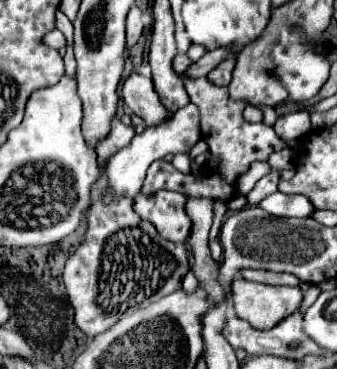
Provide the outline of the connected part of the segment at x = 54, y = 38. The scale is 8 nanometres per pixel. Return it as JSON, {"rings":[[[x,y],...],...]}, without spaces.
{"rings":[[[52,30],[44,36],[44,44],[48,44],[50,48],[64,48],[66,46],[66,38],[60,30]]]}

